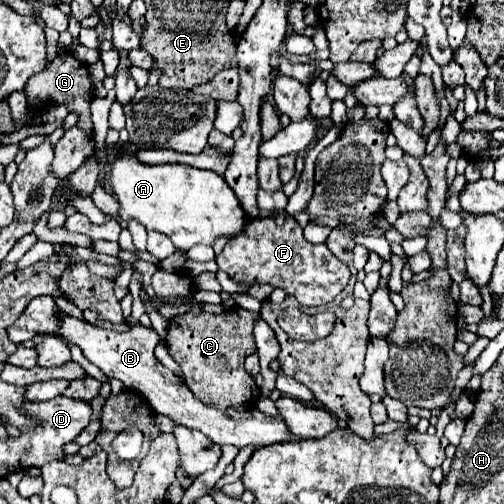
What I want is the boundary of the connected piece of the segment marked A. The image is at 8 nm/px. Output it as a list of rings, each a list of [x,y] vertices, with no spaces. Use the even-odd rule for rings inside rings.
[[[122,155],[110,165],[112,193],[120,201],[120,219],[138,219],[148,231],[168,235],[178,251],[194,245],[214,245],[216,239],[232,239],[244,233],[248,215],[224,175],[186,165],[142,165],[134,155]]]

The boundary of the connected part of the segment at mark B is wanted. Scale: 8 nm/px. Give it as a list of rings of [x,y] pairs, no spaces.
[[[64,313],[60,315],[60,319],[62,319],[62,329],[58,333],[66,341],[78,345],[82,349],[82,353],[86,355],[86,359],[92,361],[96,367],[100,367],[102,373],[106,373],[110,379],[112,377],[120,379],[124,383],[124,387],[136,389],[138,393],[142,393],[146,397],[146,401],[150,401],[150,405],[156,413],[166,415],[172,421],[184,425],[188,429],[196,429],[196,431],[204,433],[214,443],[218,443],[218,445],[228,443],[228,445],[234,445],[240,449],[240,447],[248,447],[248,445],[266,447],[266,445],[288,443],[288,441],[296,439],[280,415],[270,417],[270,415],[260,413],[258,409],[240,413],[236,409],[218,411],[218,409],[206,407],[200,399],[194,397],[194,393],[170,369],[166,369],[164,365],[160,365],[154,359],[154,347],[160,343],[160,335],[152,327],[134,325],[124,333],[116,333],[116,331],[94,327],[86,321],[74,319]]]

